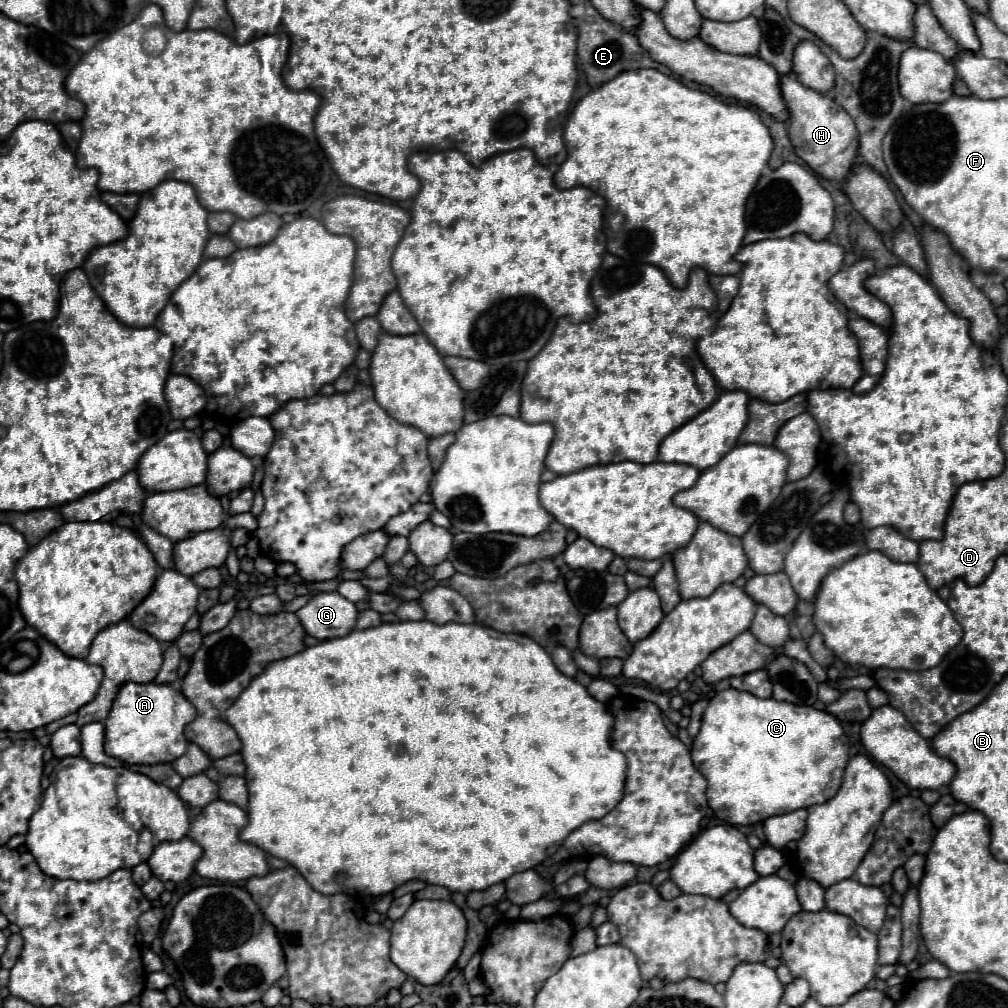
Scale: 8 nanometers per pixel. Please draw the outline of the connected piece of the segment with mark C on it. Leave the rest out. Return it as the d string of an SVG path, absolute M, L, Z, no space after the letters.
M725 689L709 701L701 721L691 757L707 777L709 807L731 825L755 825L771 815L825 803L841 787L849 739L827 711Z

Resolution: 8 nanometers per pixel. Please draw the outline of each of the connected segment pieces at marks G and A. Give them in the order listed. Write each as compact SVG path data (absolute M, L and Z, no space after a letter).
M337 591L315 595L297 611L301 625L317 639L335 639L347 635L357 621L357 607Z
M127 683L119 689L105 721L105 753L127 765L171 763L187 751L185 725L195 719L195 707L181 691L159 683Z

